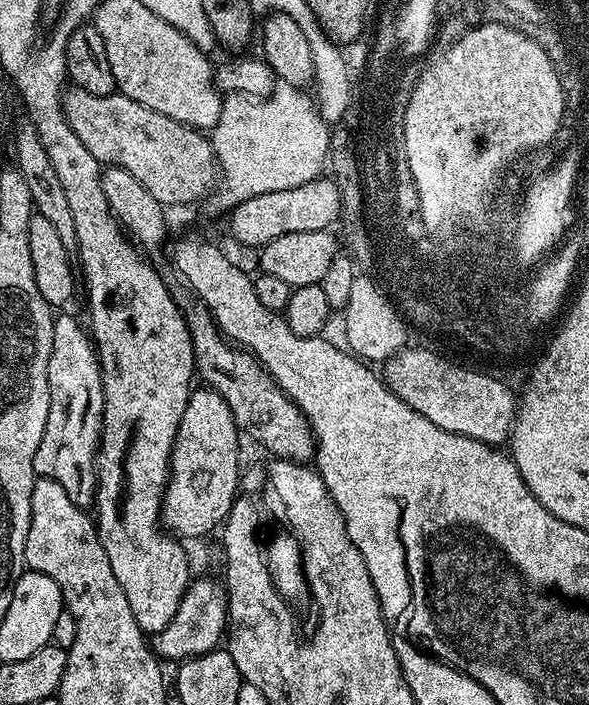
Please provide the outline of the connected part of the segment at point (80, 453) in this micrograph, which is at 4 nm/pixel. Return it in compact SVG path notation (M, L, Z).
M57 315L52 321L52 349L48 362L48 389L50 390L50 414L34 454L34 470L37 477L57 480L70 494L70 502L85 510L93 507L96 499L96 450L100 442L100 423L104 413L104 385L100 383L100 361L96 355L93 341L86 331L72 316Z

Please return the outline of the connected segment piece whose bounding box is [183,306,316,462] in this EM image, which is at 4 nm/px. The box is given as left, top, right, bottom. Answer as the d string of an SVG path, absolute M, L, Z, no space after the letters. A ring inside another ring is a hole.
M195 306L196 308L183 309L184 320L188 324L190 330L190 338L192 339L192 349L194 350L194 358L196 359L196 372L198 373L205 385L216 391L225 400L233 415L234 422L237 427L242 430L243 435L249 436L252 440L257 440L262 447L268 452L273 452L273 457L282 460L295 460L297 462L308 462L316 455L316 435L312 433L310 422L302 414L302 410L297 404L289 398L286 393L278 386L278 382L265 372L256 357L251 352L229 342L222 335L216 326L216 321L208 313L208 309L203 306Z

